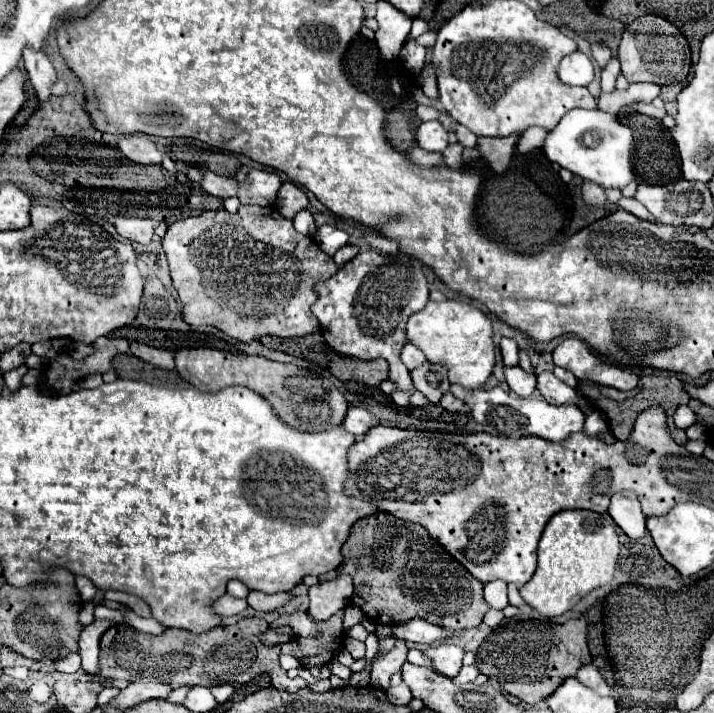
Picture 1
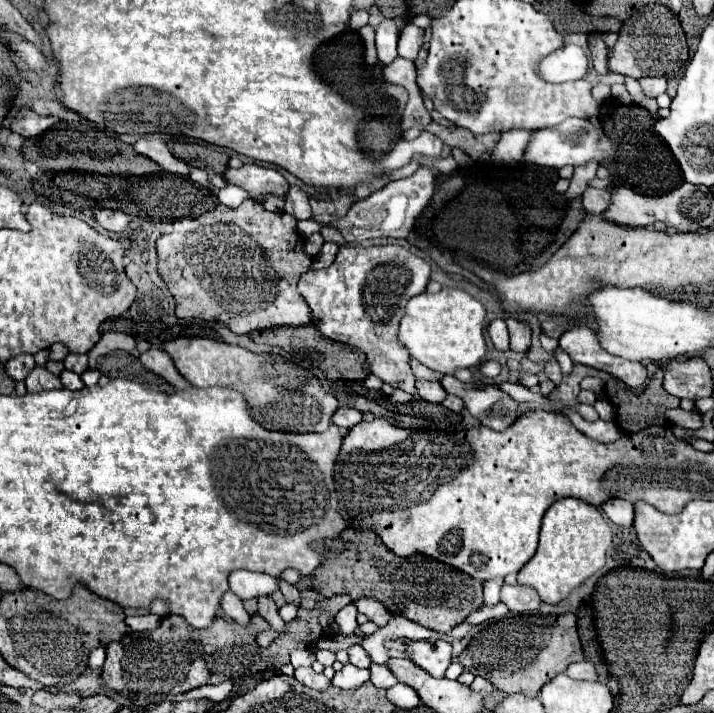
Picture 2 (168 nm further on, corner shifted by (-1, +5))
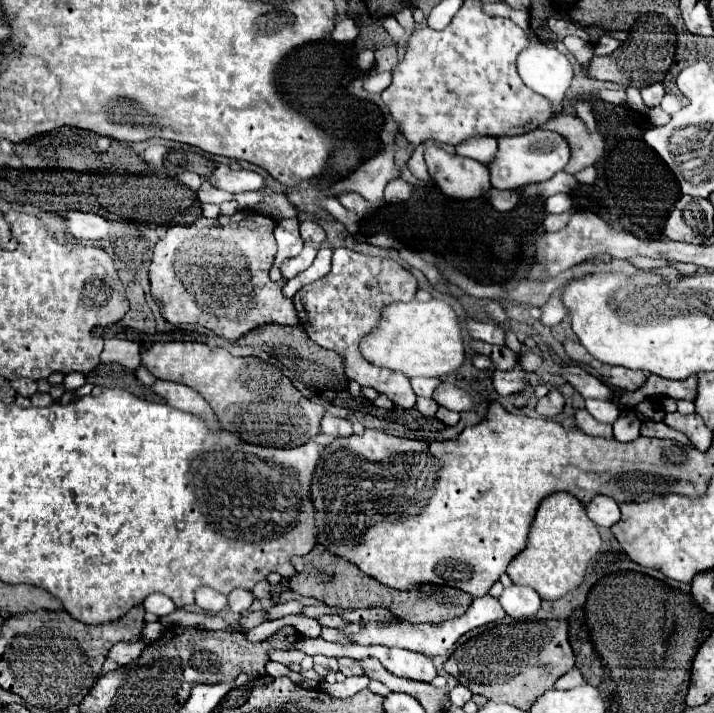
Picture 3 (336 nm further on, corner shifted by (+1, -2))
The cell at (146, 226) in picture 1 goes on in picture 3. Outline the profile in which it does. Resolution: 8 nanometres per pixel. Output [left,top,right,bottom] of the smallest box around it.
[62,211,110,239]

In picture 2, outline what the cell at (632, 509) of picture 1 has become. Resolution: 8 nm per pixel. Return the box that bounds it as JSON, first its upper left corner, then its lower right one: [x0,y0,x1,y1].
[602,498,634,526]

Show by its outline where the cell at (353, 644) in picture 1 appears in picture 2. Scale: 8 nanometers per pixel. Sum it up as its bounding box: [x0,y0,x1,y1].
[348,646,370,668]

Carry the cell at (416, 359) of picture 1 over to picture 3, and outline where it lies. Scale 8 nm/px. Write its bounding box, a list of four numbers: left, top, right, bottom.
[412,377,442,397]

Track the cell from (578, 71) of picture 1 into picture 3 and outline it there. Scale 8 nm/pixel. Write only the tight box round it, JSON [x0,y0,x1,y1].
[518,31,574,107]

